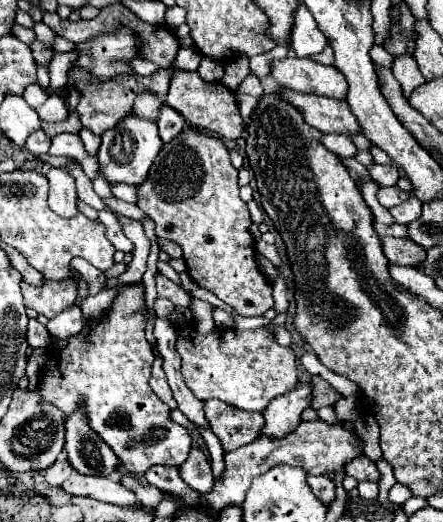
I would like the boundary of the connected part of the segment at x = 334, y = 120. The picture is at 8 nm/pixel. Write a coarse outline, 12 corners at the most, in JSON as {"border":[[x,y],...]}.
{"border":[[301,95],[283,99],[323,133],[363,135],[347,101]]}

